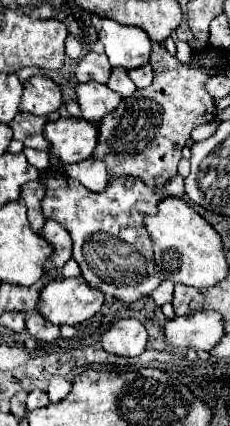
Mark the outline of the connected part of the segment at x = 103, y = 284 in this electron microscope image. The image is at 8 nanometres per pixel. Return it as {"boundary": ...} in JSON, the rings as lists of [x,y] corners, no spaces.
{"boundary":[[[53,175],[45,185],[43,213],[47,219],[57,219],[69,231],[73,239],[73,259],[79,263],[85,281],[101,293],[125,303],[151,297],[155,287],[165,281],[165,275],[153,261],[143,215],[157,209],[163,197],[155,195],[155,191],[137,177],[109,177],[107,189],[101,193],[89,191],[79,181],[65,175]]]}

